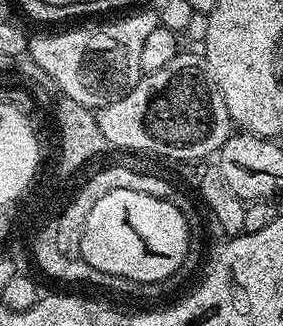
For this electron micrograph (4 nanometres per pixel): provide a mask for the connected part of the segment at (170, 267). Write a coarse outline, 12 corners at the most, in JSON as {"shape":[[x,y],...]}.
{"shape":[[135,189],[99,197],[79,255],[103,273],[164,284],[188,223]]}

